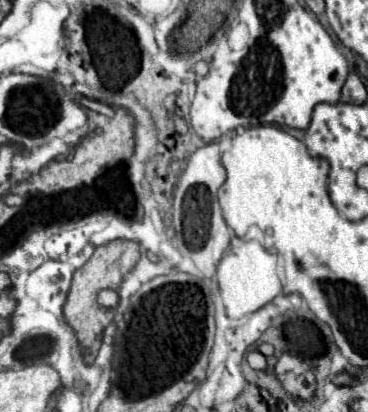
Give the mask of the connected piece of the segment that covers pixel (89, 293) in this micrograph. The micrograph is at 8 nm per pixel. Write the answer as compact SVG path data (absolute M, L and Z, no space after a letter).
M114 239L114 241L110 241L110 243L102 245L102 247L96 247L92 259L74 273L72 287L68 291L68 299L66 299L66 305L64 305L64 317L74 327L74 331L78 333L78 341L86 349L86 361L88 363L92 363L96 351L102 345L102 337L100 335L102 335L104 327L116 315L116 309L100 307L96 303L96 297L98 297L98 293L102 289L118 289L120 283L122 283L122 279L126 277L128 271L134 269L134 265L138 263L138 259L140 259L140 247L138 247L136 241Z

